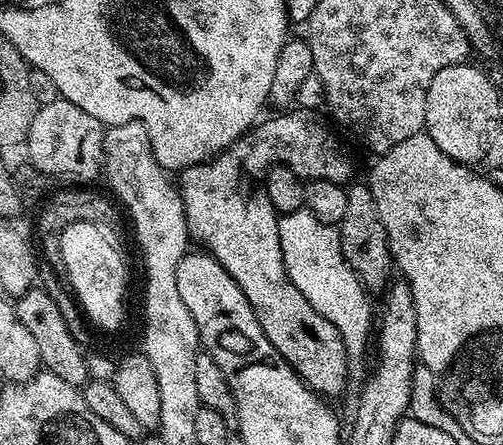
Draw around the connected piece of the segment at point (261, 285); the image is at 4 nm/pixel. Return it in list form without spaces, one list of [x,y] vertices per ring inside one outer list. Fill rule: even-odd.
[[[289,109],[284,113],[273,113],[270,119],[262,118],[220,155],[214,155],[204,163],[196,163],[194,167],[184,168],[179,175],[179,190],[181,204],[185,206],[185,221],[189,226],[190,236],[196,242],[198,239],[205,246],[202,248],[217,259],[219,265],[223,265],[223,269],[227,269],[227,273],[239,285],[239,289],[243,289],[251,309],[257,314],[263,333],[271,341],[271,345],[277,347],[278,353],[293,366],[298,377],[304,379],[306,385],[318,395],[330,397],[329,395],[339,394],[349,379],[349,362],[347,349],[343,349],[343,337],[339,329],[335,329],[335,325],[327,321],[327,317],[315,313],[311,301],[307,301],[307,297],[303,297],[303,293],[299,293],[297,286],[289,280],[279,241],[279,216],[269,198],[263,193],[257,193],[252,207],[248,193],[241,188],[241,175],[260,176],[266,169],[278,165],[289,167],[306,181],[322,179],[342,185],[348,184],[354,178],[353,159],[333,136],[334,128],[328,122],[325,124],[319,116],[317,111]]]

